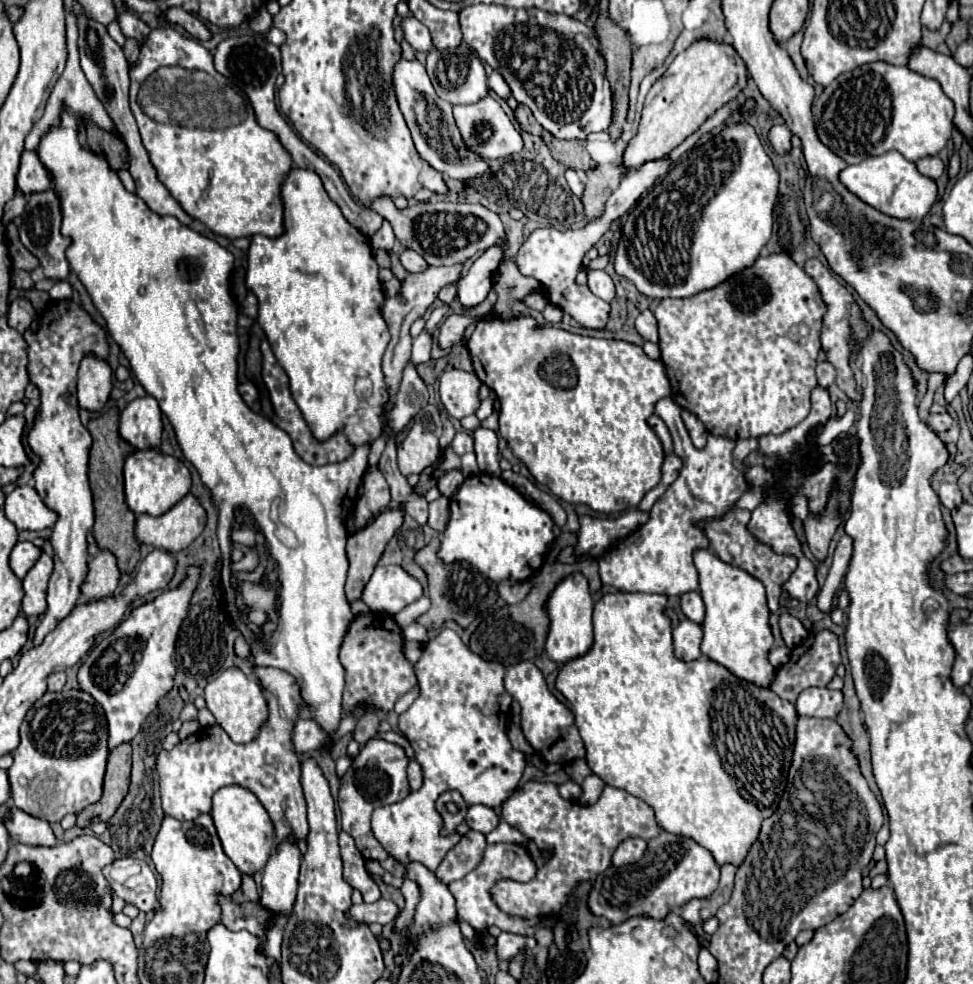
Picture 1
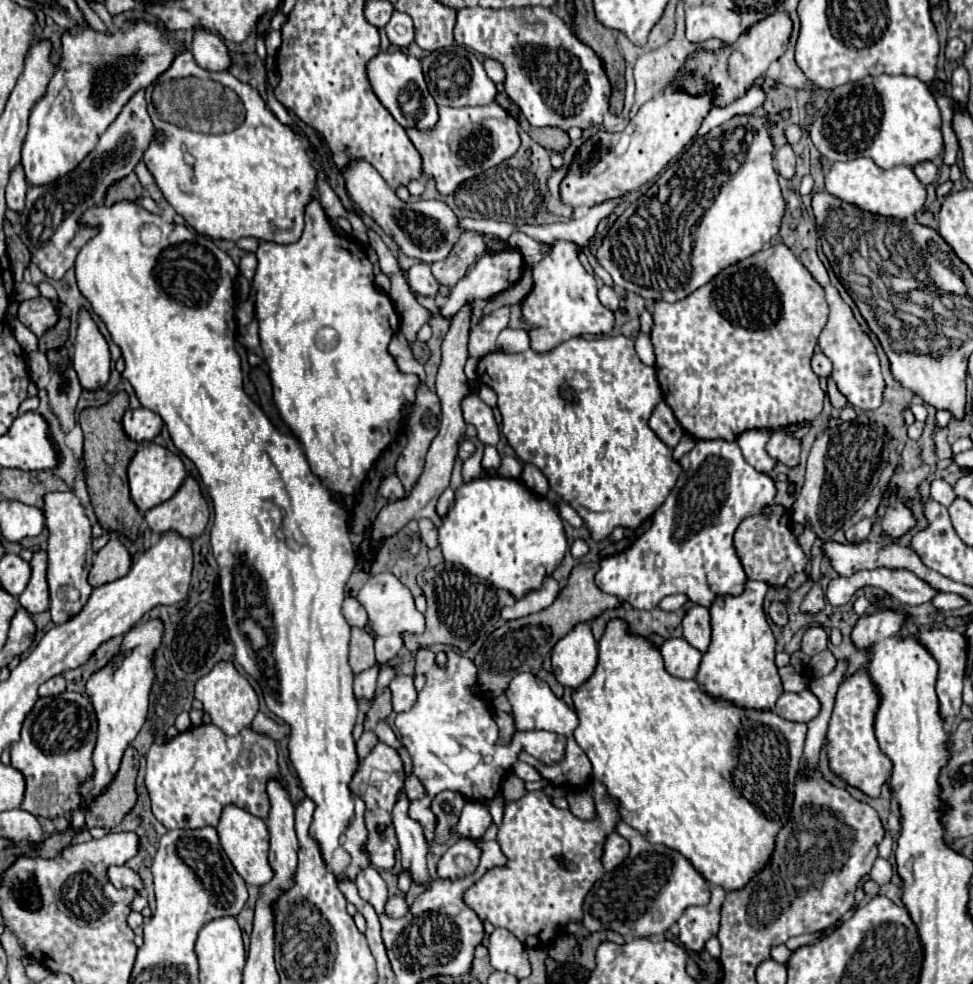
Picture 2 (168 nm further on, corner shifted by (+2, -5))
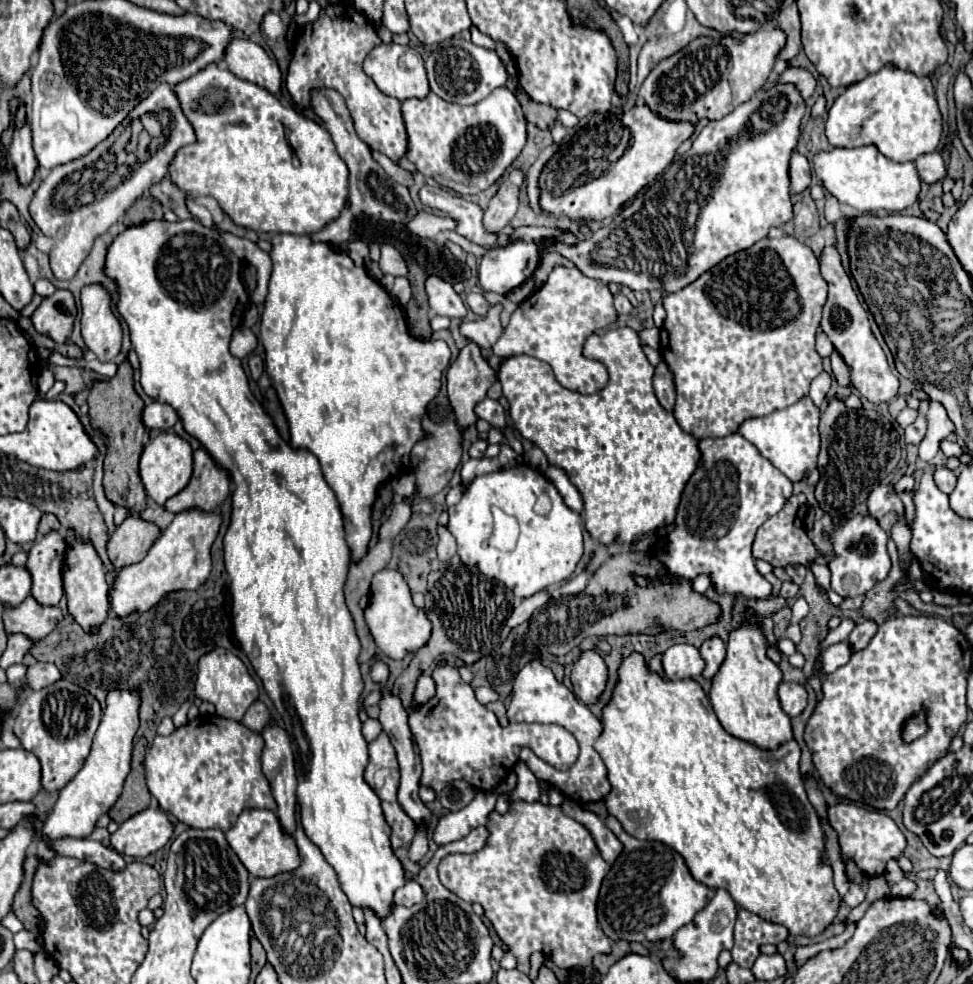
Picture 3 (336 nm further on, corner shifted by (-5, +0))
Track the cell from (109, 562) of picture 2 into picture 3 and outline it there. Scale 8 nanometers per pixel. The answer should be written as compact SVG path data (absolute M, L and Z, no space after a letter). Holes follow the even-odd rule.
M130 515L112 533L108 547L106 547L108 559L112 561L116 571L120 571L126 565L138 563L140 559L144 559L144 555L148 553L156 537L158 537L156 525L146 523L138 515Z

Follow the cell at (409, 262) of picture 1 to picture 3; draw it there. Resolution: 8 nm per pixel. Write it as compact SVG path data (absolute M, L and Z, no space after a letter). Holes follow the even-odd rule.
M428 275L426 277L426 295L430 309L436 315L446 315L450 319L464 319L466 307L460 299L460 295L452 289L452 285L438 277L438 275Z

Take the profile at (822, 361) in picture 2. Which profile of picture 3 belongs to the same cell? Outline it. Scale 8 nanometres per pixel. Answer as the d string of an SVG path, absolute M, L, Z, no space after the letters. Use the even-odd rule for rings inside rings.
M820 331L818 335L816 335L816 351L818 351L818 355L824 359L824 357L830 357L832 355L832 351L834 351L834 345L830 343L830 339Z

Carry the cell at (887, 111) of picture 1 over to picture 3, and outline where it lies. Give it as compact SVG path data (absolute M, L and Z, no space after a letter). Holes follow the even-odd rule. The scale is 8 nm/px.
M886 65L878 73L852 83L828 111L826 137L832 147L874 145L884 157L898 163L936 151L942 139L942 115L930 77Z

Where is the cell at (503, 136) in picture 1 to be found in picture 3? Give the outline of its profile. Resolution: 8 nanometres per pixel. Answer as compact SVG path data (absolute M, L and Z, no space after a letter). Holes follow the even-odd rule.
M506 87L492 91L492 95L470 107L448 103L434 93L430 93L428 99L406 99L402 103L402 115L410 143L406 157L416 165L422 175L432 177L440 187L452 189L462 195L472 195L488 189L508 169L508 165L520 155L526 145L526 119L522 107L514 93Z

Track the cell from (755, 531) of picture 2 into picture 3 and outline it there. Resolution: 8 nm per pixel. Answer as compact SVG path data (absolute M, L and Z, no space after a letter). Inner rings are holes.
M802 493L792 495L786 505L772 515L756 533L752 555L754 559L768 561L772 567L786 567L786 565L810 565L820 553L816 545L810 541L804 529L804 515L806 515L806 497Z

